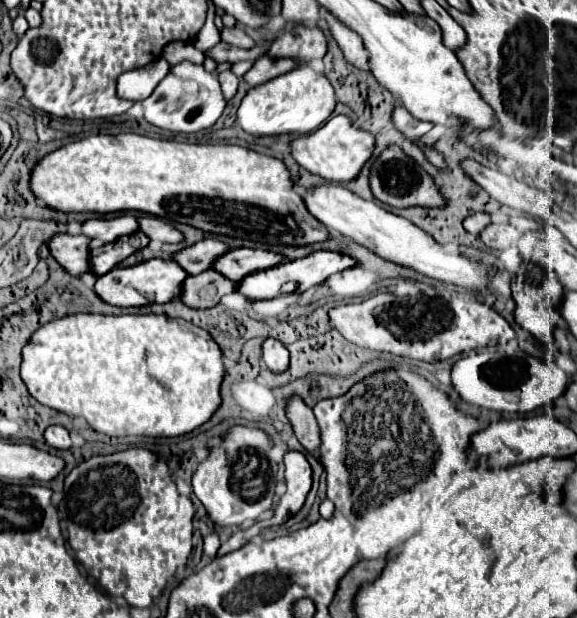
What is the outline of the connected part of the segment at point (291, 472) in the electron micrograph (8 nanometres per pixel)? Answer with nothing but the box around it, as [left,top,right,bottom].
[258,451,312,529]

